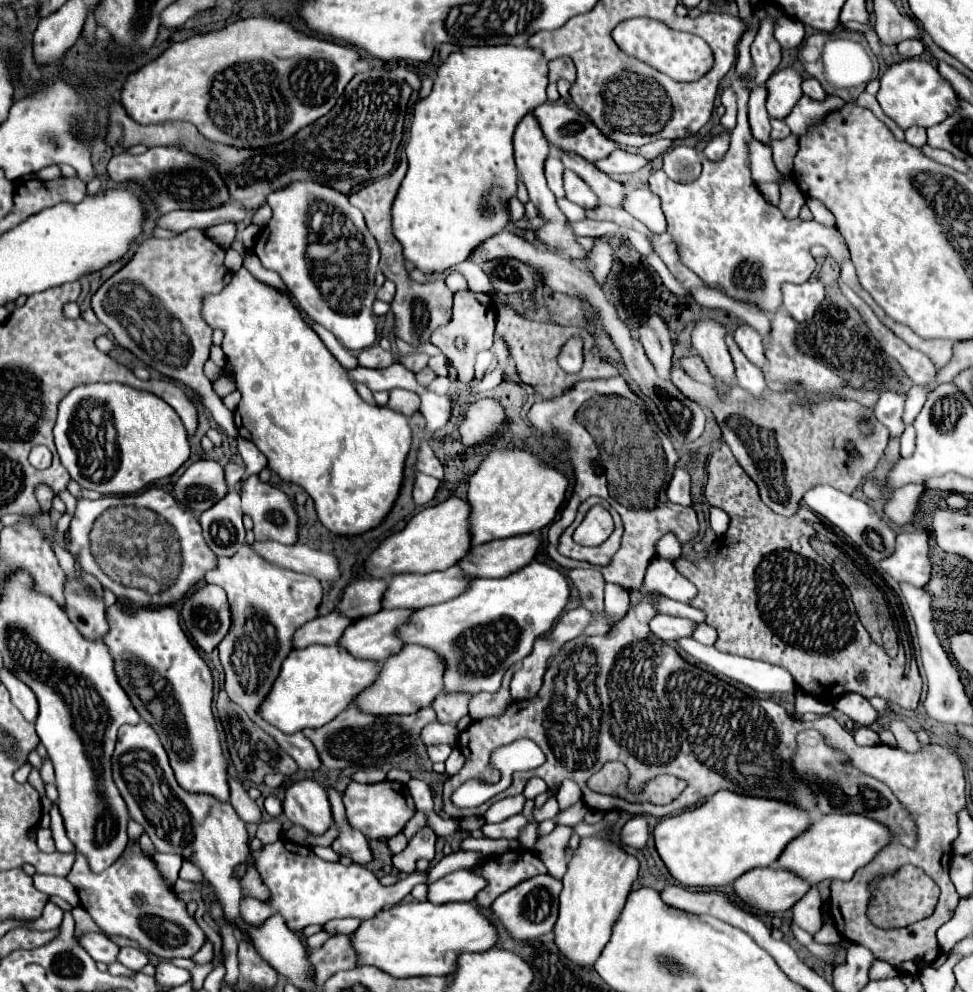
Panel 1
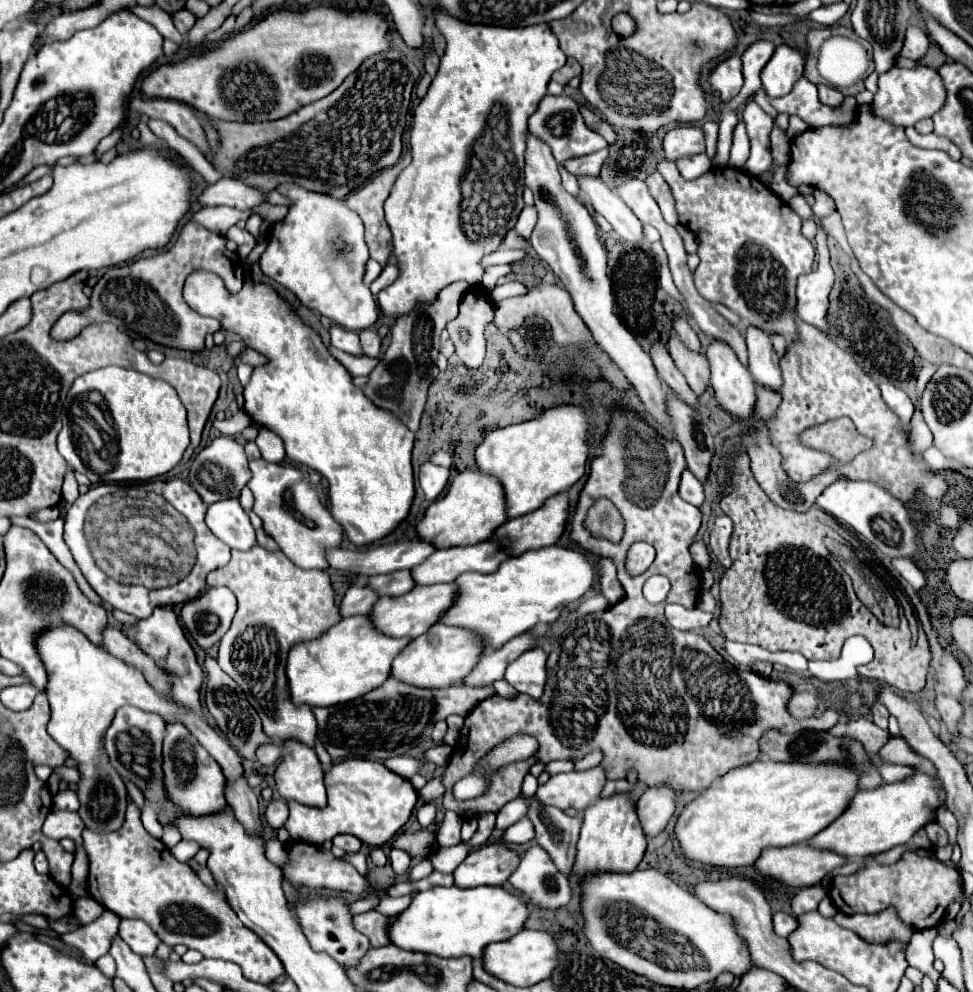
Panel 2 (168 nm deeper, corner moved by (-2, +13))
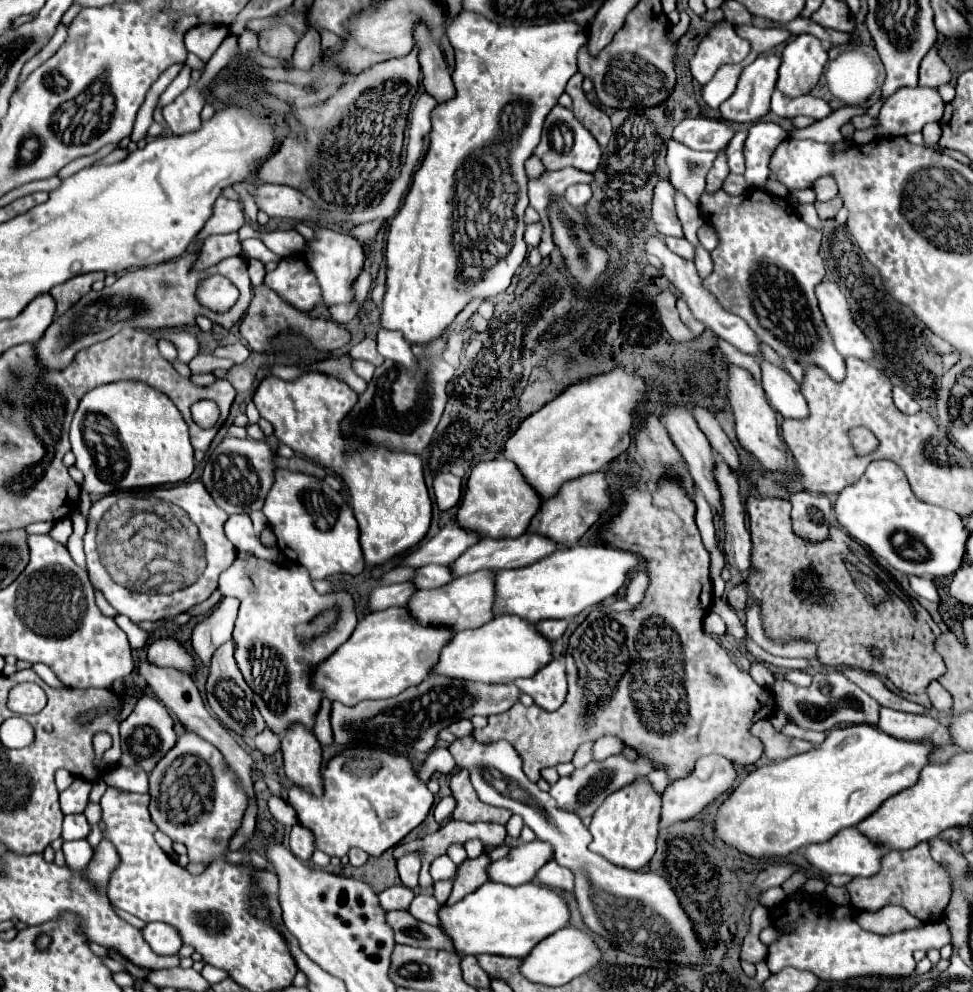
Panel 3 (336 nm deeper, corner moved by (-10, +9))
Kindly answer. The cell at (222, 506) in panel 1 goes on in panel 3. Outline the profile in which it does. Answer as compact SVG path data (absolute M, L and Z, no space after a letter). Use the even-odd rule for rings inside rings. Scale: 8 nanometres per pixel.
M233 514L225 522L225 536L233 542L239 552L249 552L257 558L265 558L271 562L285 562L285 554L279 548L269 548L261 544L261 538L255 536L251 518L247 514Z

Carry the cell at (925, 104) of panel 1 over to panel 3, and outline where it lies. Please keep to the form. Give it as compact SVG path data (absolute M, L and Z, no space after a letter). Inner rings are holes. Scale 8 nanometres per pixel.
M915 86L915 88L899 88L881 106L881 110L877 114L877 124L875 126L869 126L865 130L855 130L853 140L857 144L867 144L867 142L871 142L875 138L881 138L881 136L905 136L905 134L921 132L925 124L939 122L941 116L943 116L943 110L945 110L945 102L943 102L943 98L939 96L937 90L921 88L921 86Z

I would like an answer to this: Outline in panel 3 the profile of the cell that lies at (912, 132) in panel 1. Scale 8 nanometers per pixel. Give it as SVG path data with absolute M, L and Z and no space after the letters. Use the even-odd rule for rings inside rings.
M927 124L925 128L923 128L923 138L925 138L925 142L927 144L935 144L935 142L939 142L939 138L941 138L941 128L939 128L939 124Z

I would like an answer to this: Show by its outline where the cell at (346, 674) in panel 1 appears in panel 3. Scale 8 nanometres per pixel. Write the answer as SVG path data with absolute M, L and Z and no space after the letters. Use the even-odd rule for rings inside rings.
M387 608L387 610L379 610L379 612L369 612L367 616L363 616L357 624L357 628L353 630L353 634L349 636L349 640L345 644L341 644L329 658L325 658L319 666L315 666L315 672L311 676L311 688L319 690L323 694L323 698L331 700L331 702L343 702L347 706L357 704L361 700L379 700L379 698L391 698L395 694L399 694L403 688L407 686L415 686L419 682L423 682L423 678L429 676L431 666L437 662L441 648L449 642L449 638L453 636L451 628L443 628L443 626L419 626L409 610L405 608Z

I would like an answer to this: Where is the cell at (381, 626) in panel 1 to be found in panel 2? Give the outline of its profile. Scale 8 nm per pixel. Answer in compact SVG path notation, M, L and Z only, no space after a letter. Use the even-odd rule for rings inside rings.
M455 582L449 584L431 584L431 586L415 586L415 590L403 594L403 596L383 596L371 610L371 620L377 630L401 638L411 636L417 638L425 634L433 624L439 622L439 618L453 606L455 598L459 594L459 586Z

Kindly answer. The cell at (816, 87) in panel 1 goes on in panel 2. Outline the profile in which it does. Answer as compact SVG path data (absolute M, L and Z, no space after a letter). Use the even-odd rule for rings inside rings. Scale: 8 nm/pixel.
M817 86L819 88L819 100L831 108L837 108L841 106L843 102L843 94L835 88L829 88L829 86Z

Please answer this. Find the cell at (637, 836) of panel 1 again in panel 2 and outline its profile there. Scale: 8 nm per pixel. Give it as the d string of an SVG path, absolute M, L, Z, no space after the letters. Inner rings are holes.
M653 786L643 792L637 802L637 814L647 836L657 836L675 812L679 792L669 786Z

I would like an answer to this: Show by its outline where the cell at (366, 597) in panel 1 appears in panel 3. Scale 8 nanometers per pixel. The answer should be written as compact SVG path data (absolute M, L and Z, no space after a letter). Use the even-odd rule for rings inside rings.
M429 564L429 566L415 570L415 578L413 578L417 590L439 588L451 580L453 580L453 574L451 574L449 566L435 566L435 564Z

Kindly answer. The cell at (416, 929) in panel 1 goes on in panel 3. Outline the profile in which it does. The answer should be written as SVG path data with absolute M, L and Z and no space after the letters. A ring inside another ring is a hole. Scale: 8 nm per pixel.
M485 882L479 890L467 894L459 904L443 904L437 910L439 928L451 938L453 948L459 956L507 956L525 958L531 948L545 936L567 926L569 910L565 900L535 882L523 886L505 886L495 882Z

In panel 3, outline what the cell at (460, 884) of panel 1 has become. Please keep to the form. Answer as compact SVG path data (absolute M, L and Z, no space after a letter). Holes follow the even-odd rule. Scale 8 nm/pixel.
M533 840L529 844L519 844L511 848L505 858L491 862L491 866L487 866L487 876L489 880L507 886L527 884L549 858L551 846L547 842Z

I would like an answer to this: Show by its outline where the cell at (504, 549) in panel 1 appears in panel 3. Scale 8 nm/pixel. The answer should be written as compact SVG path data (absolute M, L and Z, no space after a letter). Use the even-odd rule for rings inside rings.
M603 472L587 474L577 480L565 482L563 488L557 492L557 496L543 502L539 514L535 514L527 530L535 530L537 534L543 534L545 538L551 538L553 542L559 542L559 546L571 548L597 522L597 518L601 516L603 510L609 508L609 504L611 504L611 494L609 494L609 484Z

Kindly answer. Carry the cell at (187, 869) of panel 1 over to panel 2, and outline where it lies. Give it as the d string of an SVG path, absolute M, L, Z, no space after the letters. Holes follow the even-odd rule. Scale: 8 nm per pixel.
M181 840L177 843L170 852L179 862L187 862L189 858L193 858L199 852L199 844L197 842L189 842L189 840Z

